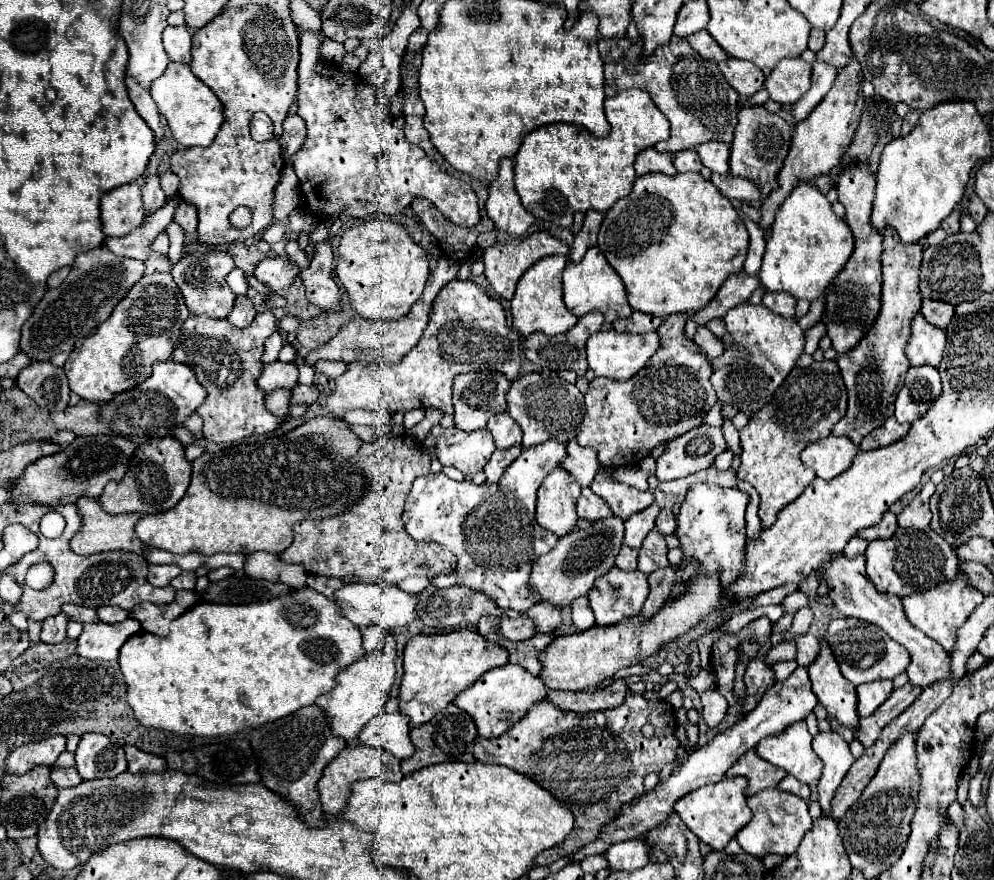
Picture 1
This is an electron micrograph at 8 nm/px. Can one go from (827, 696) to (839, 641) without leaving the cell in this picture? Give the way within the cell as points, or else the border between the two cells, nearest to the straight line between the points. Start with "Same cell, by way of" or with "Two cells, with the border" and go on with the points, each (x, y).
Two cells, with the border (825, 637), (834, 658), (837, 660), (842, 676), (857, 687)

